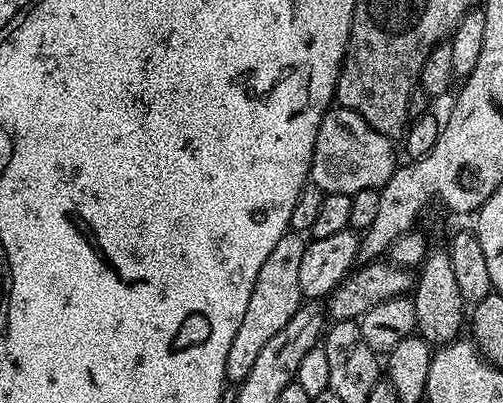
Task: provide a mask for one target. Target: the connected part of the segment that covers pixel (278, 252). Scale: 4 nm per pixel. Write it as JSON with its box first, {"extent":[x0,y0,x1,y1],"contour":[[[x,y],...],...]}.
{"extent":[226,233,307,385],"contour":[[[288,233],[276,241],[272,253],[268,253],[264,265],[260,265],[260,273],[256,276],[256,285],[252,285],[252,297],[248,297],[248,310],[244,313],[244,321],[240,321],[240,329],[236,329],[236,337],[232,337],[232,349],[228,349],[226,358],[226,377],[231,384],[237,385],[252,370],[252,364],[264,349],[264,344],[275,333],[280,333],[288,321],[298,312],[304,302],[300,289],[300,261],[304,261],[307,240],[298,233]]]}

